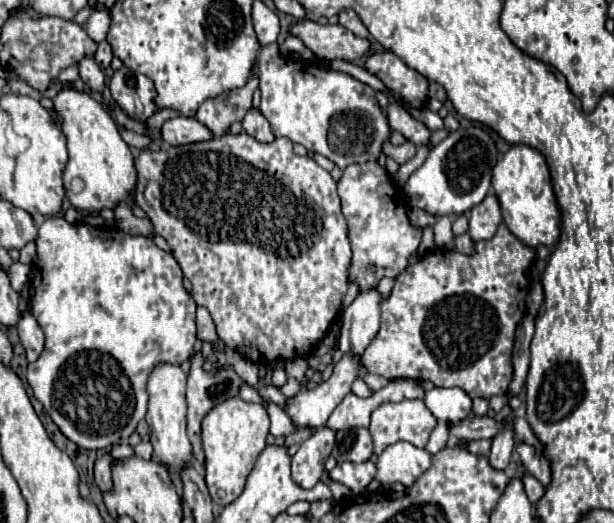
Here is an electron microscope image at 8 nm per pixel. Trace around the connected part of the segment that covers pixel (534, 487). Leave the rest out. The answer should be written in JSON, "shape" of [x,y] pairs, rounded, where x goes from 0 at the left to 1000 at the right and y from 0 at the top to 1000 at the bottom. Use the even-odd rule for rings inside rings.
{"shape":[[[866,908],[853,912],[853,935],[857,935],[857,946],[866,966],[873,966],[886,950],[886,927],[876,916],[870,916]]]}

